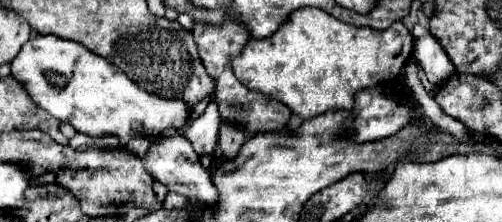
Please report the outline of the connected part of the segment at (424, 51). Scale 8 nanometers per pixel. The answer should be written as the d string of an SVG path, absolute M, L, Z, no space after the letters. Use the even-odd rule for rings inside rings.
M420 23L414 25L412 35L414 35L414 57L426 71L428 81L434 85L444 83L454 73L454 67L444 51L444 47L440 47L438 39L432 37L432 33L426 27L422 27Z

